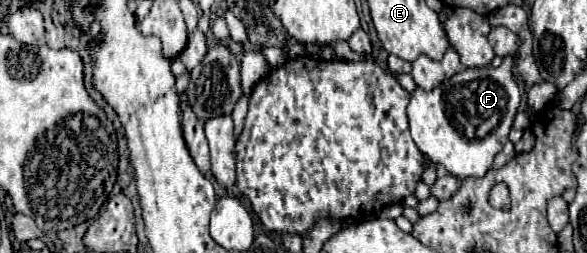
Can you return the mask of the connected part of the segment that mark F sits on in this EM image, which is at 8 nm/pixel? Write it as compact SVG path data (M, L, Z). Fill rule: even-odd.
M505 57L497 69L491 65L461 69L459 75L443 81L433 91L423 91L421 87L415 89L407 107L411 137L421 153L451 175L459 179L483 177L507 141L519 101L521 93L513 79L511 57ZM447 99L461 99L461 109L447 105Z

